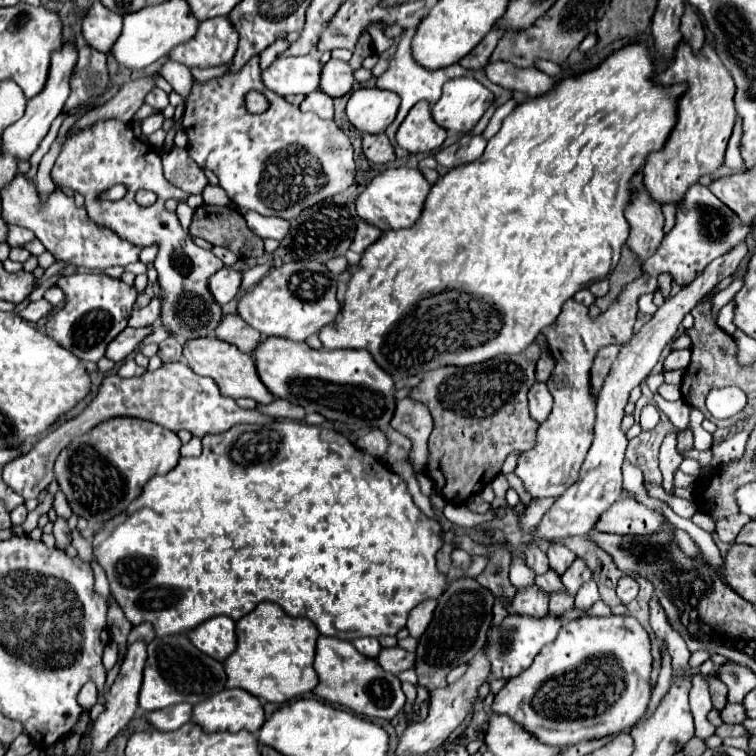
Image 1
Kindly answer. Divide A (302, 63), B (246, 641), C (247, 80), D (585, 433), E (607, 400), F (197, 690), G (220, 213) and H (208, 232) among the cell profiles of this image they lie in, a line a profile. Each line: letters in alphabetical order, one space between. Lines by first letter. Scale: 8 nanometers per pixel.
A
B
C
D
E
F
G H

